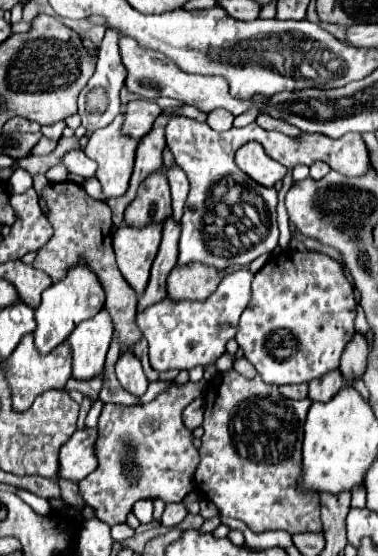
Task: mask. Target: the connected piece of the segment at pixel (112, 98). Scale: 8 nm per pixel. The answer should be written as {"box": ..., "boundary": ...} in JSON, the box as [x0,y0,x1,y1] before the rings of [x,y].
{"box":[79,29,127,133],"boundary":[[[107,29],[105,39],[99,47],[99,59],[97,59],[97,71],[85,85],[85,89],[79,93],[79,115],[81,115],[81,125],[87,129],[87,133],[93,133],[99,127],[105,127],[111,123],[119,113],[121,113],[121,101],[119,101],[119,91],[123,87],[123,79],[127,77],[127,71],[119,59],[119,43],[117,43],[117,33],[113,29]]]}

